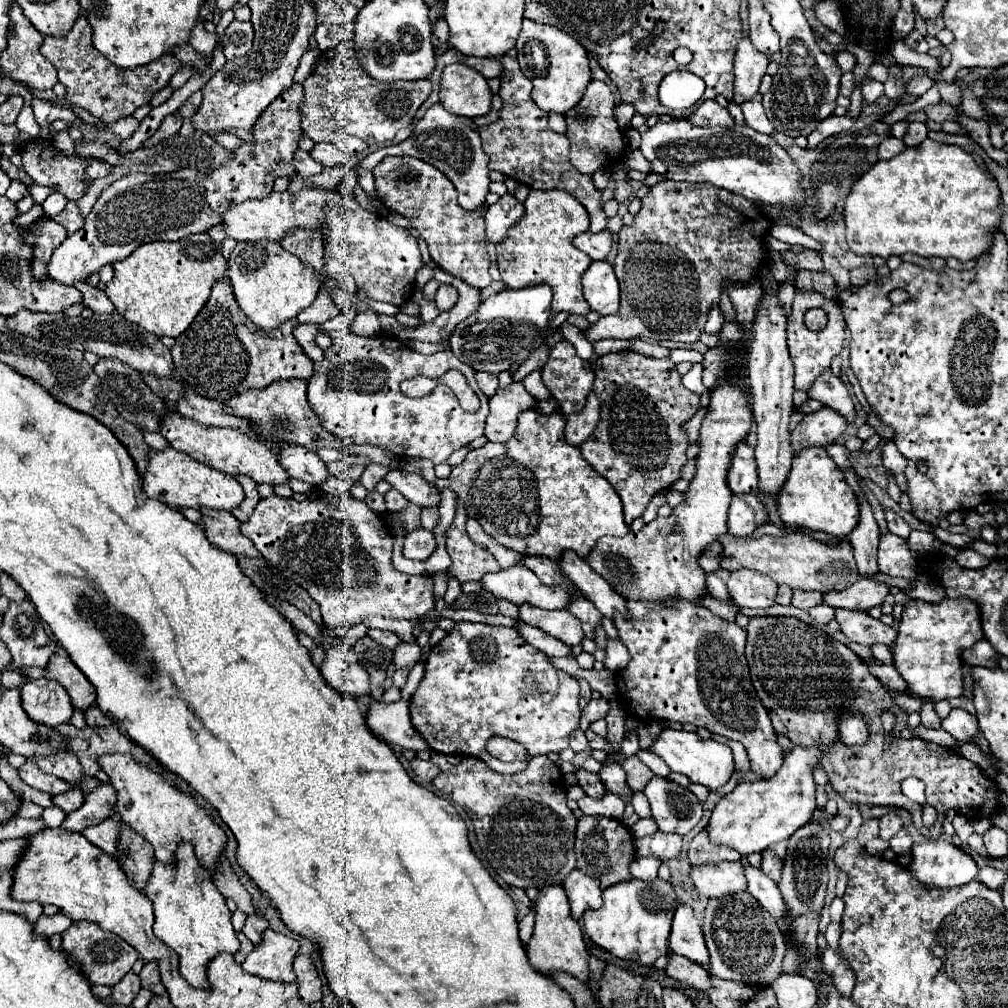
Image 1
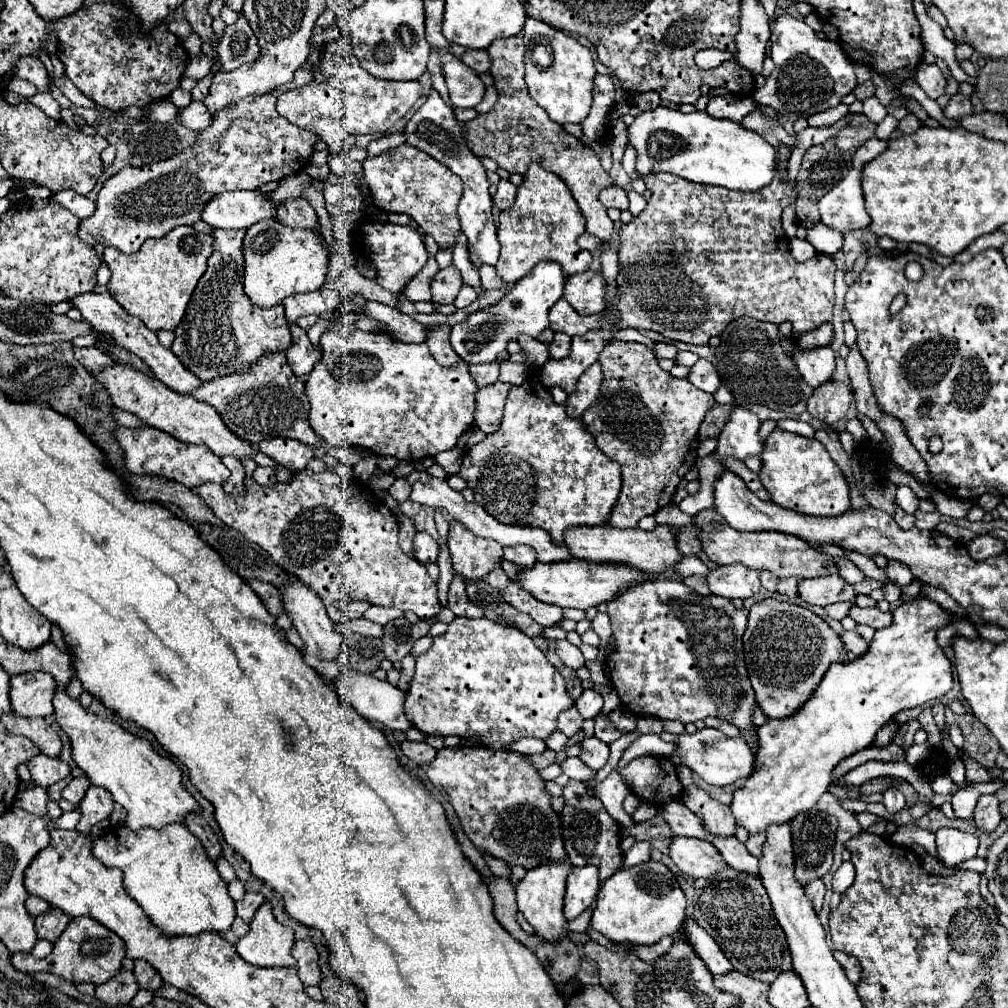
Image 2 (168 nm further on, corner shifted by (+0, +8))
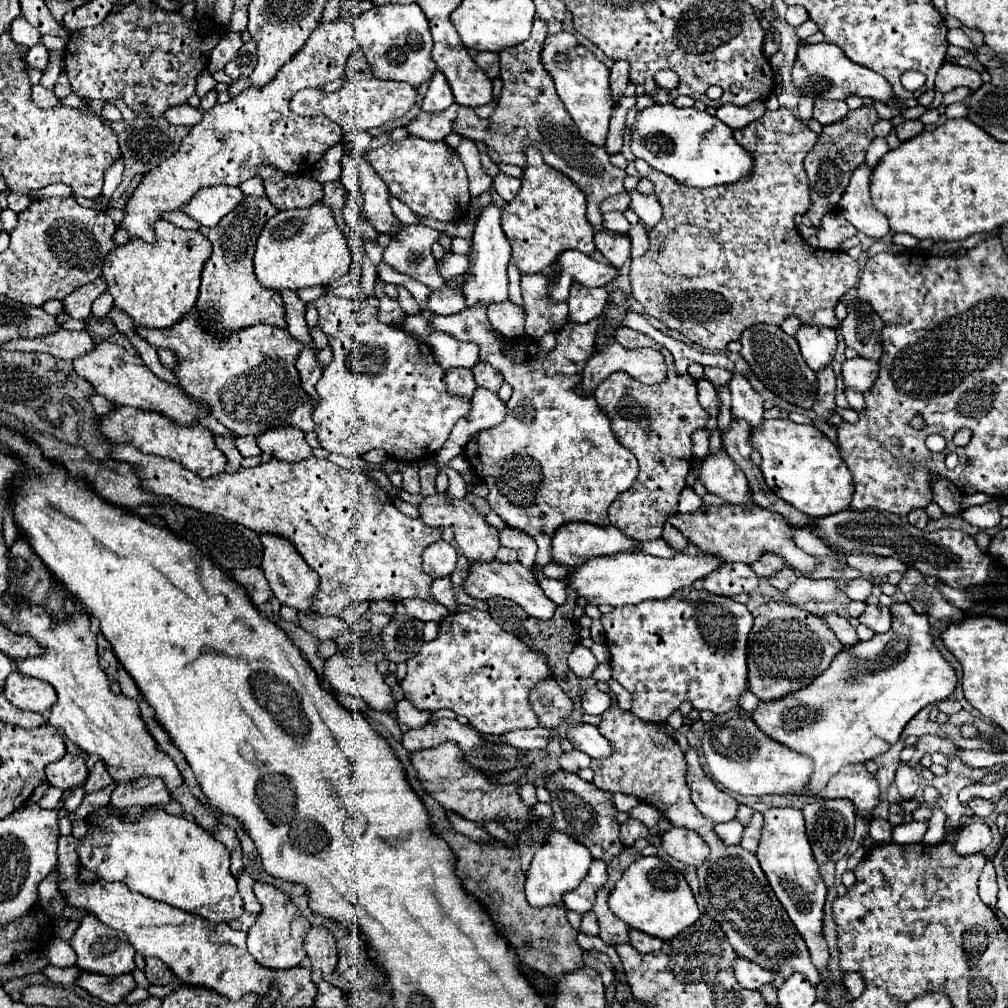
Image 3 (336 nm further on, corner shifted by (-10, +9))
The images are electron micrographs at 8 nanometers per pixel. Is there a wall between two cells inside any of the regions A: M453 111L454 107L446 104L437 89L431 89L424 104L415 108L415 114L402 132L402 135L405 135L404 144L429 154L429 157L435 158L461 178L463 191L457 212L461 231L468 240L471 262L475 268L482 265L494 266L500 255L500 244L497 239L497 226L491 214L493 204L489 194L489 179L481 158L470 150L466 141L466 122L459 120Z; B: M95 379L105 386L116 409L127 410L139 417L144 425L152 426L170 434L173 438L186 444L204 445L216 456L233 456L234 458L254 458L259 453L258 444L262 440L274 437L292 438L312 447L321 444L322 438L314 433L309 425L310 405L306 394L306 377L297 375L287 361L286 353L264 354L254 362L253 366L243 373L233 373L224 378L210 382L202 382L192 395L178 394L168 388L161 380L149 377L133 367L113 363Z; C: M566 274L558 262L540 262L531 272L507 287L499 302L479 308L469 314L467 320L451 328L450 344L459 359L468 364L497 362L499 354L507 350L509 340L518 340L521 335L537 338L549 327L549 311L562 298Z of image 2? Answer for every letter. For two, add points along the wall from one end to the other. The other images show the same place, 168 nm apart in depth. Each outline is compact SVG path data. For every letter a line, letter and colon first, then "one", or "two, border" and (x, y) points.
A: one
B: two, border (192, 394), (197, 399), (206, 401), (231, 430), (240, 437), (257, 445)
C: one

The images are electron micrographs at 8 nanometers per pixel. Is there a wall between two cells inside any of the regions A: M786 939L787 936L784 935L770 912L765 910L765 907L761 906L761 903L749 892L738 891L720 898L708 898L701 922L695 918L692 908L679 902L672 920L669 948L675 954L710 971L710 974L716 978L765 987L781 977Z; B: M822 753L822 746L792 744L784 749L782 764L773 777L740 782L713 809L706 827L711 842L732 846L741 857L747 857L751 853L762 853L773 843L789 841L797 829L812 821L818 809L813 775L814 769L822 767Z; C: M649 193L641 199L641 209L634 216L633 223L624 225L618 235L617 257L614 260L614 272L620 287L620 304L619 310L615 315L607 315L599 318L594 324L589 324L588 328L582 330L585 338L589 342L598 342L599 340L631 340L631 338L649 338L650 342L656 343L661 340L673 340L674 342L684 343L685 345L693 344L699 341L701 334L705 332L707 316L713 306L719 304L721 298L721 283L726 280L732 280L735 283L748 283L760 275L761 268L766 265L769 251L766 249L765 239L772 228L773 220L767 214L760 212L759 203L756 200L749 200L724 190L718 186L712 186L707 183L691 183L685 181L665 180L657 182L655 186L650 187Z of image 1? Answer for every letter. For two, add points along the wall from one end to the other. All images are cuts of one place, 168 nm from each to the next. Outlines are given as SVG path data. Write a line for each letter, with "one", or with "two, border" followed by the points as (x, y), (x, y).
A: two, border (701, 922), (701, 931), (709, 954), (710, 970)
B: one
C: one

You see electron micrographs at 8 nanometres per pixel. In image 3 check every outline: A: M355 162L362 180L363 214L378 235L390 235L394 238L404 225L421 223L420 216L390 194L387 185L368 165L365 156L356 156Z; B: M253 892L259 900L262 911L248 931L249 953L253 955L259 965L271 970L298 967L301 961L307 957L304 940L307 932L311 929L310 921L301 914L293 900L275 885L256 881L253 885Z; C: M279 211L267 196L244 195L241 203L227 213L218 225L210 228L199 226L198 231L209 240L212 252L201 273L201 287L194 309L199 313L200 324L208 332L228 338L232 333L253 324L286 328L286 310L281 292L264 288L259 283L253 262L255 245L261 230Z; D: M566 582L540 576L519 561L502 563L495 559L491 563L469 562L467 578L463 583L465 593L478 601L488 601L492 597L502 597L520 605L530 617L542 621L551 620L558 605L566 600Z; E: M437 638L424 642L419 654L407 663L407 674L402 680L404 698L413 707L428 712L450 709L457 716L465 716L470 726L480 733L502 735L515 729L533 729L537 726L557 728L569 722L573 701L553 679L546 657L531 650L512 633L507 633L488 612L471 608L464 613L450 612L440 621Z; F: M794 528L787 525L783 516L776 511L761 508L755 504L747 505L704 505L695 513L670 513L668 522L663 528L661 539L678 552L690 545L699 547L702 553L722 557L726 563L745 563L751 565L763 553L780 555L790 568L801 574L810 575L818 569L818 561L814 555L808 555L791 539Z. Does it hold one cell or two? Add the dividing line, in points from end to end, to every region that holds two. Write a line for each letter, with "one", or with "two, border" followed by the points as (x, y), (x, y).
A: two, border (390, 194), (388, 205), (404, 224)
B: one
C: one
D: two, border (535, 573), (534, 579), (536, 584), (557, 605)
E: two, border (552, 676), (547, 676), (536, 683), (529, 692), (529, 703), (540, 725)
F: two, border (667, 522), (672, 524), (690, 542)

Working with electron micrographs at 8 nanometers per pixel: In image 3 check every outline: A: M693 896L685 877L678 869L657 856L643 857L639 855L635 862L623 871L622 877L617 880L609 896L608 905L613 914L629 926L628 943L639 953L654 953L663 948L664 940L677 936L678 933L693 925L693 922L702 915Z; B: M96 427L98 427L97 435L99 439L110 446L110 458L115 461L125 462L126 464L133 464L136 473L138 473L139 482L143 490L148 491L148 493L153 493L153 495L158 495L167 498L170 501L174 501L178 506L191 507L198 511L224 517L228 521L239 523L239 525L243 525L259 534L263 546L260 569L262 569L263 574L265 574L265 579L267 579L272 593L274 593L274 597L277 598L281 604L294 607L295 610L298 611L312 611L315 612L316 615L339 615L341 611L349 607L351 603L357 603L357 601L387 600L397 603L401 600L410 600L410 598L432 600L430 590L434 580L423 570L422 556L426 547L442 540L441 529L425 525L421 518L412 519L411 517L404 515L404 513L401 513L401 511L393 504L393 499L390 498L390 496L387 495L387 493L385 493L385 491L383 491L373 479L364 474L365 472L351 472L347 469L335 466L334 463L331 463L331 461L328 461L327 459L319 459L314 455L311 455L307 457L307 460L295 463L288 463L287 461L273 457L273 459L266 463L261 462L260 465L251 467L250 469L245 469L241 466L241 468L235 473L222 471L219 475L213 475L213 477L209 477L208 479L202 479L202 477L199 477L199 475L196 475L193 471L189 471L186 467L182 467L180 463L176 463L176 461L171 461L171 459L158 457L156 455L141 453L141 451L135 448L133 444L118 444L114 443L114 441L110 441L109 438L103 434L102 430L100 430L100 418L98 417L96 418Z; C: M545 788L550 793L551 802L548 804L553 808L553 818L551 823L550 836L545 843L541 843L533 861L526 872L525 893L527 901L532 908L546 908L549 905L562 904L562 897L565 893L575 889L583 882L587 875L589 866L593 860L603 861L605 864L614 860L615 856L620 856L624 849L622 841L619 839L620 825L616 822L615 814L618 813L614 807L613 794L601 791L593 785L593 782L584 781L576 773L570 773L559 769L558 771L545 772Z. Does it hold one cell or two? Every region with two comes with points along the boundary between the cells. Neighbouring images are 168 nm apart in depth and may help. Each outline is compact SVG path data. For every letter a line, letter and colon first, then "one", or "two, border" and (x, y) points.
A: two, border (629, 928), (643, 930), (663, 940)
B: two, border (259, 534), (267, 532), (285, 536), (316, 574), (318, 588), (311, 598), (312, 610)
C: two, border (551, 829), (565, 832), (574, 840), (577, 840), (587, 849), (593, 859)

